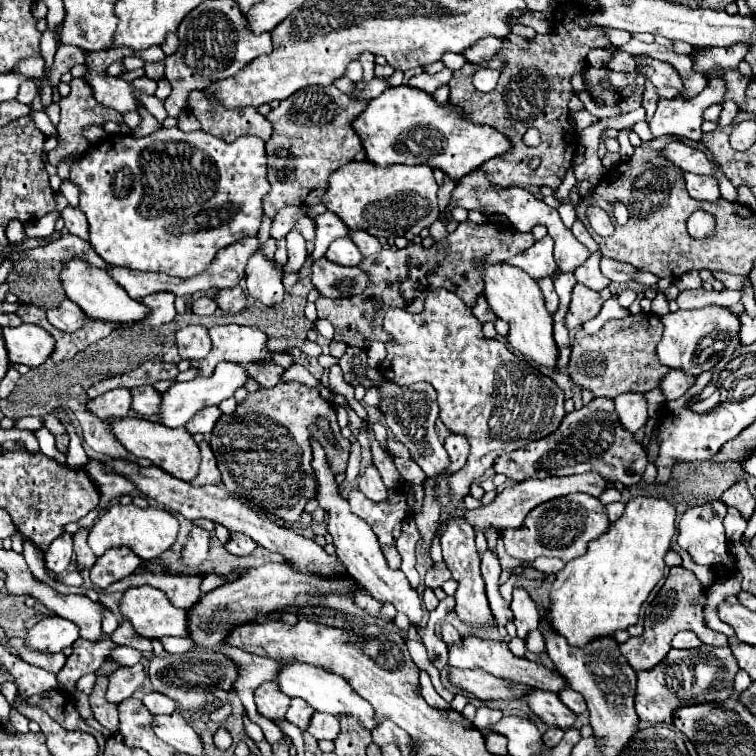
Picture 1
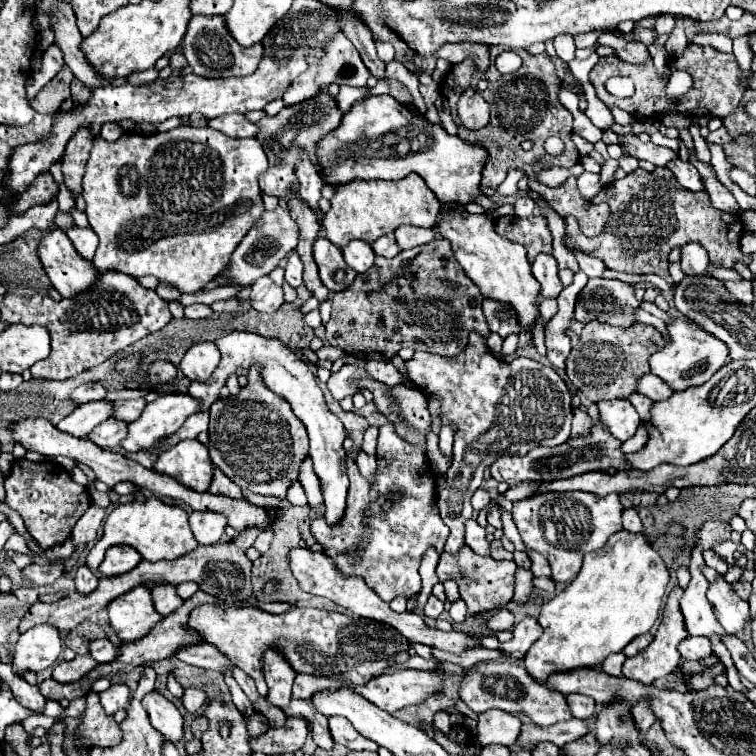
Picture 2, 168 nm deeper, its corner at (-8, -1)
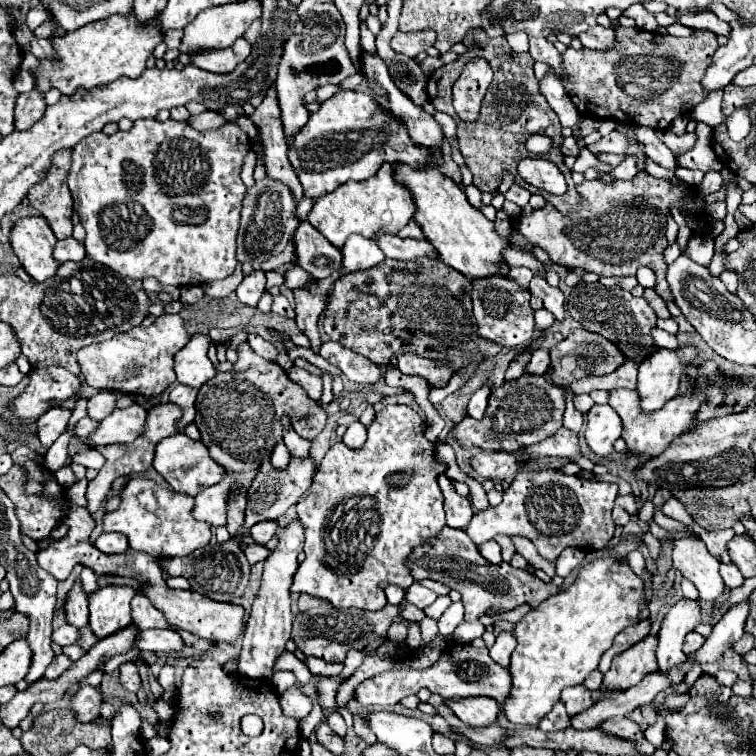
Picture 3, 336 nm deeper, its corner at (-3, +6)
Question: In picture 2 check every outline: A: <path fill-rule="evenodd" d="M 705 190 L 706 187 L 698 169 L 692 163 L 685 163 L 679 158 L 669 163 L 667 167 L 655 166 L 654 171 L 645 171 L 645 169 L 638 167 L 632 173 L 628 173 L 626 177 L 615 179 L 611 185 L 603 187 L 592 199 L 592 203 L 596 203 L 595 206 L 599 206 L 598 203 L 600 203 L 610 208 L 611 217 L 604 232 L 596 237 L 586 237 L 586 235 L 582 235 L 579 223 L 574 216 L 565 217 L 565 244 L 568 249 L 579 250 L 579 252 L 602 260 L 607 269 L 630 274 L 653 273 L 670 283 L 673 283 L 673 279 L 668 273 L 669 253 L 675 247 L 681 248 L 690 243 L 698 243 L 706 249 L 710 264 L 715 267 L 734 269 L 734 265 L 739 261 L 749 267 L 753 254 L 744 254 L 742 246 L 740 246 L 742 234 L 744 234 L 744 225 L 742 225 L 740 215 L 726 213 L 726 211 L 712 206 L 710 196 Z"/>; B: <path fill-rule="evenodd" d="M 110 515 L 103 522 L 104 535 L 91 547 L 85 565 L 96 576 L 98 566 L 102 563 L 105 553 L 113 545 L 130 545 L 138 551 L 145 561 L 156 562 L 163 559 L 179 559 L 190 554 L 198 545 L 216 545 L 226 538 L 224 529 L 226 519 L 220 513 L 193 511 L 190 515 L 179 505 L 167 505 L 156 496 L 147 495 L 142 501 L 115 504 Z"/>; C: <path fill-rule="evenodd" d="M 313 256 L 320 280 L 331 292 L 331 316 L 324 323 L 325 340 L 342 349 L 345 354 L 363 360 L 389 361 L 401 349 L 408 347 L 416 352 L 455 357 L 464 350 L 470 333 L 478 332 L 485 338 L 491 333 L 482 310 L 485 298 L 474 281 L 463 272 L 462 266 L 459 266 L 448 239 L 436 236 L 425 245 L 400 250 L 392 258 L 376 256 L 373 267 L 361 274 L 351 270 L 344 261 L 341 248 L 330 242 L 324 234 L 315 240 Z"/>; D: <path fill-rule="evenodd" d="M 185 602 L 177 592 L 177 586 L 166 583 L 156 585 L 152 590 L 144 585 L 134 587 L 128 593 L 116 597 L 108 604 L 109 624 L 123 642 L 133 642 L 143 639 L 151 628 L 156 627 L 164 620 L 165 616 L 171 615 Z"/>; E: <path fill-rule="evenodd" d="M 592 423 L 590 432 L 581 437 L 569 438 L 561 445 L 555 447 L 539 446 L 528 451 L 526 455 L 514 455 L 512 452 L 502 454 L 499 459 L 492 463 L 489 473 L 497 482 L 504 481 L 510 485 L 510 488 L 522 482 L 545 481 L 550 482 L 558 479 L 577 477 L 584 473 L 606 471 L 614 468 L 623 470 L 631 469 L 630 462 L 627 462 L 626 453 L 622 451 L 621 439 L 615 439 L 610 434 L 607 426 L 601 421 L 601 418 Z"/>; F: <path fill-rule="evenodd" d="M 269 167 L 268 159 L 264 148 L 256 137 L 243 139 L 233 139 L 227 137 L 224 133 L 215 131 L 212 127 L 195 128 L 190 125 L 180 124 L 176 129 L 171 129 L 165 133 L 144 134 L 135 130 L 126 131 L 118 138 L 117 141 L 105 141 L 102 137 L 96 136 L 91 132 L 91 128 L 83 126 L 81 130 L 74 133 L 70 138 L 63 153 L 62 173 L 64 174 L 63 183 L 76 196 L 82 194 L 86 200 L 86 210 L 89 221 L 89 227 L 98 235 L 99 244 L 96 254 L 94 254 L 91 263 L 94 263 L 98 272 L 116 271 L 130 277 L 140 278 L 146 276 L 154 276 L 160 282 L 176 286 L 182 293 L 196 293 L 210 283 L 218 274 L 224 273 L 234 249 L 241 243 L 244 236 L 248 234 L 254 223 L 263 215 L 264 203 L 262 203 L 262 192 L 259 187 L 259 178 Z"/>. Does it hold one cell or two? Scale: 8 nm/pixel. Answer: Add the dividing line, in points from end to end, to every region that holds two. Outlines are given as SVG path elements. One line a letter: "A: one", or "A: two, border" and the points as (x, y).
A: two, border (667, 167), (682, 186), (689, 190), (704, 192)
B: two, border (189, 515), (188, 524), (198, 544)
C: two, border (358, 273), (346, 288), (331, 294)
D: two, border (151, 590), (155, 608), (165, 615)
E: one
F: two, border (96, 136), (84, 166), (84, 174), (81, 178), (81, 192)

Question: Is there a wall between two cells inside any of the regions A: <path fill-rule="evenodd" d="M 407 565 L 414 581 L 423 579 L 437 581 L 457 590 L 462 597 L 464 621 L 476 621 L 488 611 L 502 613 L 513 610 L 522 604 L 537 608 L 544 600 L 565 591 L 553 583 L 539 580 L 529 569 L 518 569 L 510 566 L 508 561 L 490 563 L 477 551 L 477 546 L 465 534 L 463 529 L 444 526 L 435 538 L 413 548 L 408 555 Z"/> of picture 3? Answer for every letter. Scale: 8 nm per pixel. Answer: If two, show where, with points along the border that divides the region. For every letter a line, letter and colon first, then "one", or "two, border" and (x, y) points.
A: one

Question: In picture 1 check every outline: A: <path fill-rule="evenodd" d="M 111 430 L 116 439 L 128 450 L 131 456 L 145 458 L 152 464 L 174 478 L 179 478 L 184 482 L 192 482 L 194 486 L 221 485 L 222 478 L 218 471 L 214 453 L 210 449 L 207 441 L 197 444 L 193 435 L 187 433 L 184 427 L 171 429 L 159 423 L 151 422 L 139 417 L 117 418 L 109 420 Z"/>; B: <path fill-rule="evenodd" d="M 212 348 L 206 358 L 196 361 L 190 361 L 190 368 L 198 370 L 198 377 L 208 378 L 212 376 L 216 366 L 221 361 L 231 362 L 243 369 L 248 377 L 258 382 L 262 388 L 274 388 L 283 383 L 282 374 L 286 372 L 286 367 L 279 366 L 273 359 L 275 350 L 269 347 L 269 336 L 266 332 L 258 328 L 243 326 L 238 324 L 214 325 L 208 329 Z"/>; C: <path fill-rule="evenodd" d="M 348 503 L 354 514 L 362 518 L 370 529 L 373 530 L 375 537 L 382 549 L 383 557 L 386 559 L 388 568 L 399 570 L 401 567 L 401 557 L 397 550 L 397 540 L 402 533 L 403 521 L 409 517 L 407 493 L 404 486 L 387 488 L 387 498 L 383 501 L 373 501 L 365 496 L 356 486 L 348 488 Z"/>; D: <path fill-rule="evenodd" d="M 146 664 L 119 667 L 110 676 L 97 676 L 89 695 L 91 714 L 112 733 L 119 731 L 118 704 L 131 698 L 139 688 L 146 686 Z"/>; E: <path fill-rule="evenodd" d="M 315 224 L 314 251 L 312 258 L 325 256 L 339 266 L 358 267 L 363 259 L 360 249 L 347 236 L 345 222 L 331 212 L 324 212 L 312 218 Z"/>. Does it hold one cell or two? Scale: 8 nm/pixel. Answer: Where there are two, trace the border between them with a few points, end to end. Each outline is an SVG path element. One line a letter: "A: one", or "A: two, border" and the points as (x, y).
A: two, border (199, 445), (200, 461), (198, 472), (193, 481)
B: one
C: one
D: two, border (109, 676), (104, 696), (108, 701), (116, 705)
E: two, border (346, 236), (341, 235), (335, 239), (324, 250), (325, 255)

